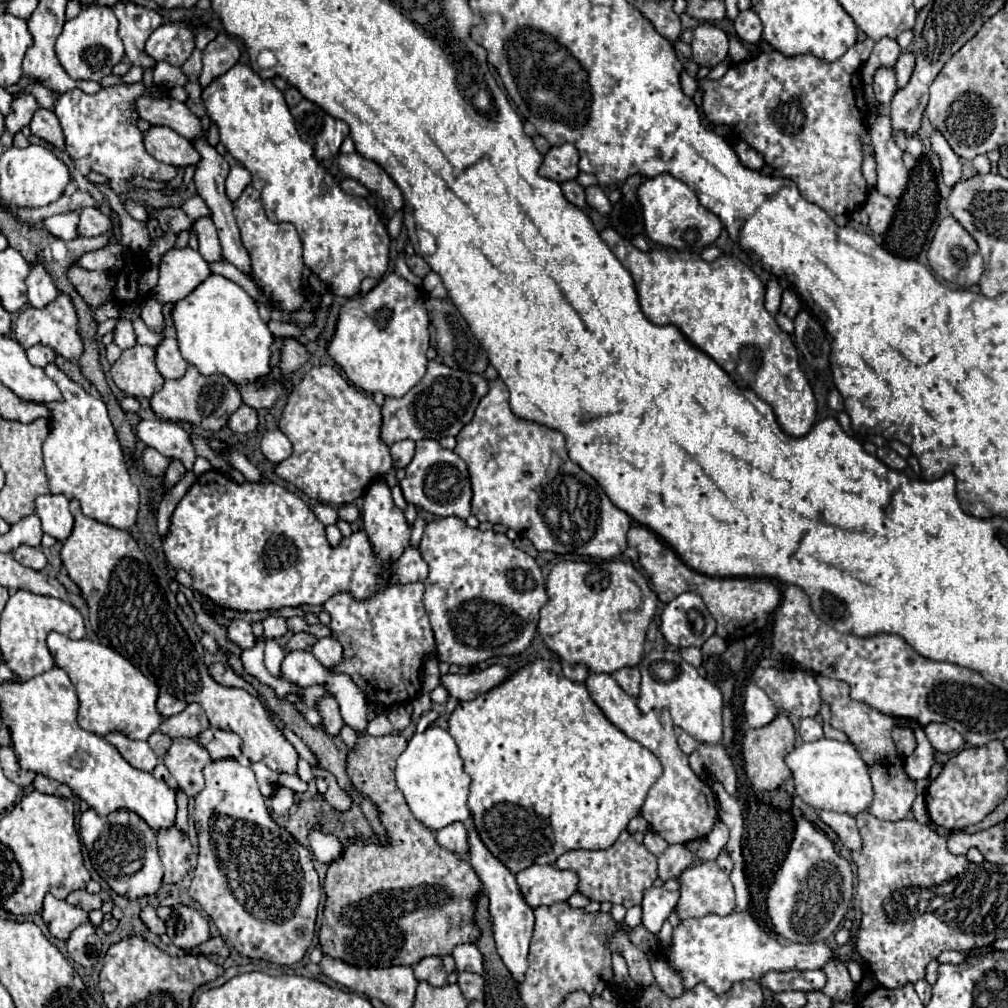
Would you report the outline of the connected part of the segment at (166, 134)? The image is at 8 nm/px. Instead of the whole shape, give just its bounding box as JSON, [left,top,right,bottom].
[145,126,201,168]

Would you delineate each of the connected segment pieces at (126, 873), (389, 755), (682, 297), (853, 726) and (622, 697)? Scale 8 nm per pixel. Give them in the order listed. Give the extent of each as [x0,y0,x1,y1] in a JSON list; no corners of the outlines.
[[81,810,163,898],[319,734,481,968],[601,230,817,438],[815,676,917,820],[585,672,719,844]]

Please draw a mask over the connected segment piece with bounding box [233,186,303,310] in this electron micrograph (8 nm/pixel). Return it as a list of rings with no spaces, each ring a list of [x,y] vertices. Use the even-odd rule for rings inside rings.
[[[247,186],[239,200],[233,202],[233,214],[237,218],[237,226],[241,230],[241,242],[247,248],[251,256],[253,272],[251,276],[257,280],[257,284],[271,292],[279,304],[287,310],[299,310],[303,304],[303,296],[299,292],[301,288],[301,274],[303,274],[303,246],[299,240],[299,234],[293,224],[275,224],[267,220],[261,196],[253,186]]]

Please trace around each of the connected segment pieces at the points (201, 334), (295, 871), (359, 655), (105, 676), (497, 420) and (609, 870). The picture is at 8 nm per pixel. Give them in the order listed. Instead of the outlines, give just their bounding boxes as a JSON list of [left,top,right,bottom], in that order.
[[173,274,273,388],[189,760,321,966],[323,582,435,706],[47,632,163,741],[455,378,631,560],[553,830,657,908]]

